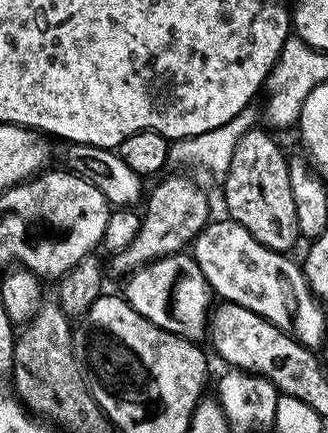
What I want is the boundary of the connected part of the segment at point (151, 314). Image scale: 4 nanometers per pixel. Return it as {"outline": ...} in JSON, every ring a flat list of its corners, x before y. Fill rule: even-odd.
{"outline":[[178,253,156,259,154,263,137,268,126,279,129,280,125,283,123,298,140,315,147,317,147,321,185,339,201,341,206,338,215,295,192,254]]}

